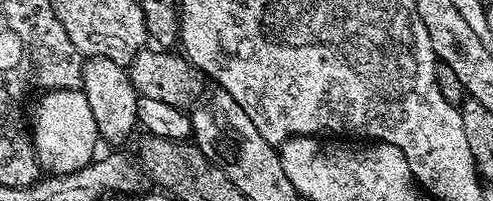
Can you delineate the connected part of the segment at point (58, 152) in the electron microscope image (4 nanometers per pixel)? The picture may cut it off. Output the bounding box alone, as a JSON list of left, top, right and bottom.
[30,90,101,175]

